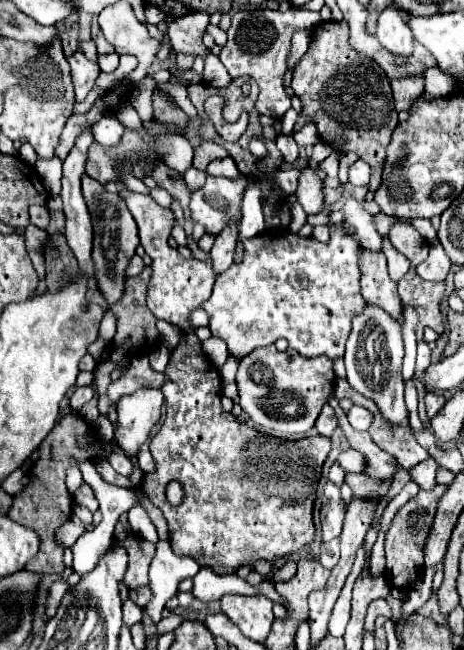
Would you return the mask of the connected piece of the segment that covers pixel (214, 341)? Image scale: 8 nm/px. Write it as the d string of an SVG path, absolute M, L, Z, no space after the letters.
M211 337L211 339L203 341L203 351L211 359L211 363L215 363L217 367L223 367L223 363L229 357L229 351L227 351L225 341L219 339L219 337Z

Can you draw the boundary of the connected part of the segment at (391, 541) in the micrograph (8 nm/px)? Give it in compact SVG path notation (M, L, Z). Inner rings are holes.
M437 485L431 491L419 491L417 497L409 499L393 517L389 531L385 533L385 555L387 555L387 567L385 577L393 587L399 587L401 591L411 591L413 585L419 579L419 571L423 567L423 545L429 535L429 529L433 525L437 501L443 495L445 485Z

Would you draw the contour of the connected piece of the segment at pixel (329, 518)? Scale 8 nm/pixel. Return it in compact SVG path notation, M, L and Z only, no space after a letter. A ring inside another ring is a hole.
M327 483L325 497L329 499L329 505L323 505L321 509L321 523L323 523L323 541L331 541L341 535L341 527L345 521L345 509L347 505L341 499L341 491L337 485Z

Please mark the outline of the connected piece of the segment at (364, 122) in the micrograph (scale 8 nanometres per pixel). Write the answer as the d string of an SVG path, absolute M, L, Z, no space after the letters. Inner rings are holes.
M321 21L311 29L309 49L293 71L291 81L291 87L303 105L297 125L303 127L305 123L313 121L317 125L317 135L325 143L333 143L337 137L343 137L345 153L355 153L359 159L369 163L371 191L379 187L385 149L391 141L395 125L399 123L387 81L387 75L375 61L359 55L349 45L347 21Z

